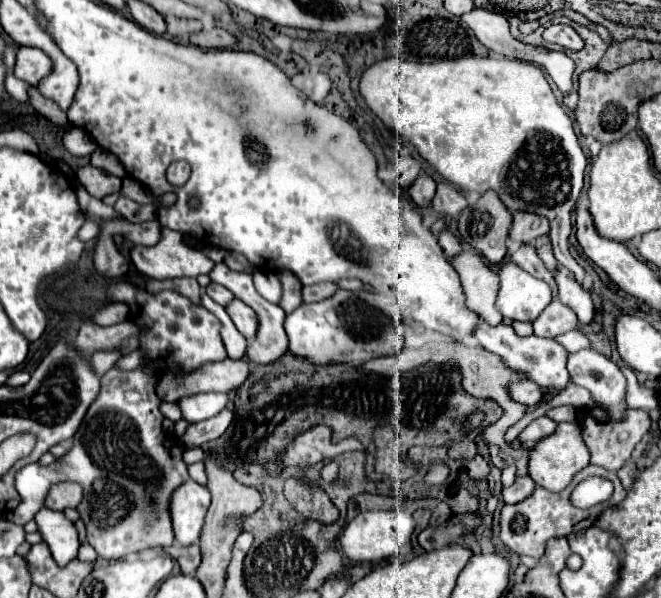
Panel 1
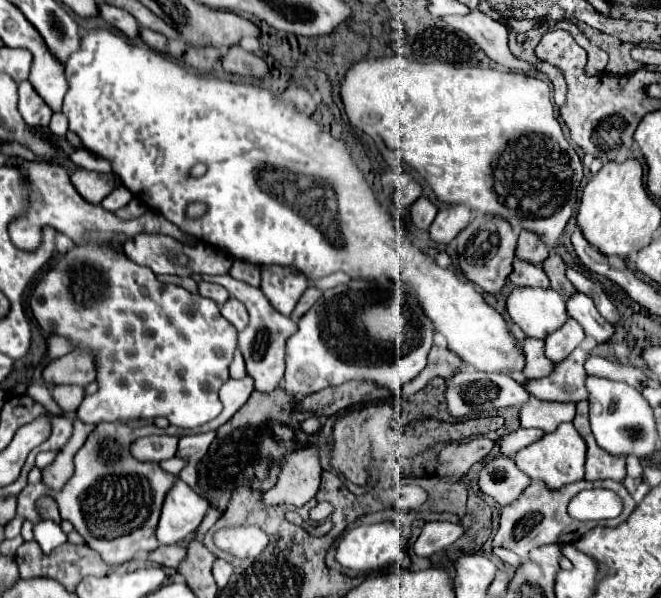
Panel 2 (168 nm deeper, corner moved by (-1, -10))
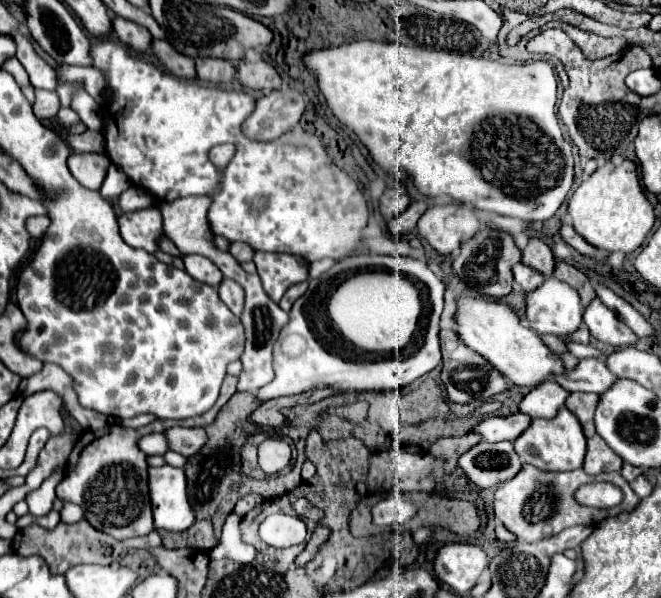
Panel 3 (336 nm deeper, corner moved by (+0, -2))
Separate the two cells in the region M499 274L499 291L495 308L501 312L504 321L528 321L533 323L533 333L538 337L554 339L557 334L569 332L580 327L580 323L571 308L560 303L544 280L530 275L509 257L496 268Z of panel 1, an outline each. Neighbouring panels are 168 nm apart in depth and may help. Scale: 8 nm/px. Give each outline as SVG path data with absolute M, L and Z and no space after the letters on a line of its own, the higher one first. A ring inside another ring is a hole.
M509 257L497 266L496 271L499 274L499 291L495 308L508 323L534 323L555 297L550 285L530 275Z
M554 297L553 301L546 306L533 323L533 333L538 337L554 339L557 334L569 332L580 327L580 323L571 308L565 307L559 299Z

